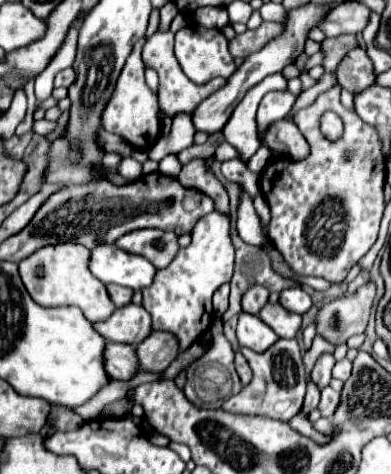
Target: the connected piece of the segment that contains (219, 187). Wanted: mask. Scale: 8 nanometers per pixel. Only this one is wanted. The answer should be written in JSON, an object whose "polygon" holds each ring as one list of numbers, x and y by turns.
{"polygon":[[206,159,188,161,182,167,182,171,178,175,178,181,184,187,192,187,192,189,198,189,198,191,206,193,208,197,214,199,218,211,228,213,228,193,226,193,224,185,216,179,212,169,206,165]]}

